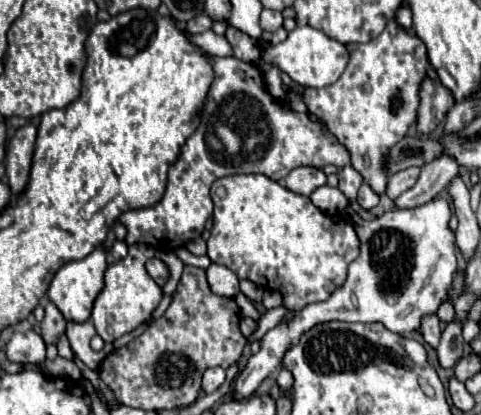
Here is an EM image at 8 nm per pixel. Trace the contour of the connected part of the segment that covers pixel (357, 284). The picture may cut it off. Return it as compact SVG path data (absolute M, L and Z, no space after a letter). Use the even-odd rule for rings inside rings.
M438 197L414 209L388 211L374 221L360 219L352 209L346 209L344 215L350 217L360 239L360 255L350 263L346 283L336 289L330 299L306 305L292 319L282 321L262 337L260 351L250 355L242 373L236 375L232 399L248 399L268 375L280 369L284 353L300 341L302 333L306 333L318 323L368 323L368 319L372 319L380 321L386 329L394 333L412 333L420 327L420 317L424 317L424 313L436 313L438 305L448 297L448 287L452 283L452 275L458 269L458 263L454 231L450 231L448 227L452 209L446 199ZM388 273L396 277L392 285L388 285L386 281Z

